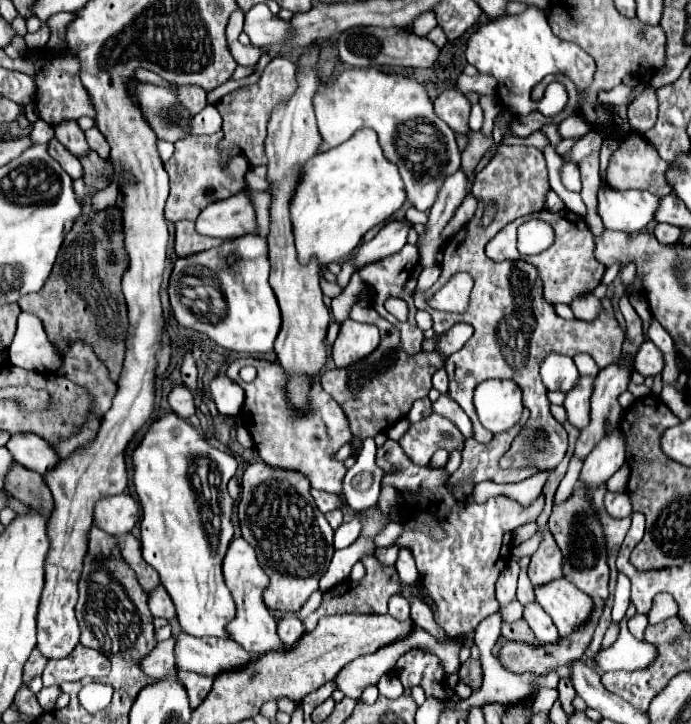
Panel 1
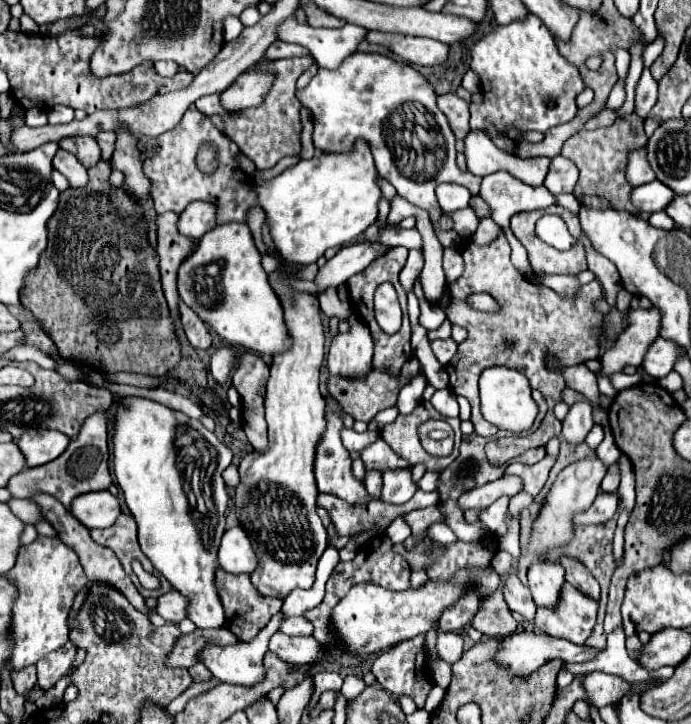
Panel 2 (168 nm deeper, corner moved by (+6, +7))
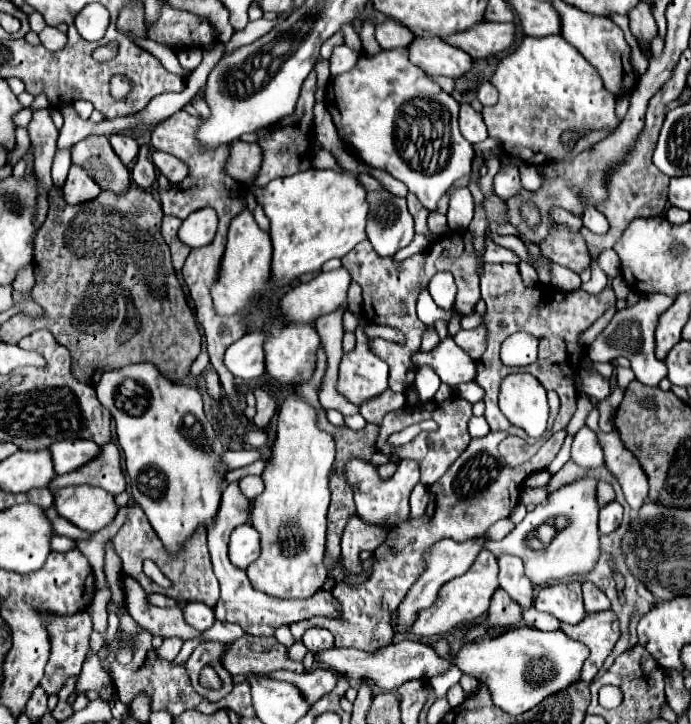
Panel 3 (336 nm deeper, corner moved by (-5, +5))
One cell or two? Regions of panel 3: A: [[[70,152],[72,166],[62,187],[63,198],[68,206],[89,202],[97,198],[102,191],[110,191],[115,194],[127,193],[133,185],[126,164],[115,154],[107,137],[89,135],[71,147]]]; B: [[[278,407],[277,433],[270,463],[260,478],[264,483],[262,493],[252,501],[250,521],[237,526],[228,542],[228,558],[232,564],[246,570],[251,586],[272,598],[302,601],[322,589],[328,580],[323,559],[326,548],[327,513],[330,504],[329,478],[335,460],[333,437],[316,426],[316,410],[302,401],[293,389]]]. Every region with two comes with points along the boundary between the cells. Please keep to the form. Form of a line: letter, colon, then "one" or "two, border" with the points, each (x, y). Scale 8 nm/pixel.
A: two, border (72, 164), (74, 163), (82, 168), (101, 191)
B: two, border (249, 521), (259, 535), (260, 549), (259, 555), (246, 569)

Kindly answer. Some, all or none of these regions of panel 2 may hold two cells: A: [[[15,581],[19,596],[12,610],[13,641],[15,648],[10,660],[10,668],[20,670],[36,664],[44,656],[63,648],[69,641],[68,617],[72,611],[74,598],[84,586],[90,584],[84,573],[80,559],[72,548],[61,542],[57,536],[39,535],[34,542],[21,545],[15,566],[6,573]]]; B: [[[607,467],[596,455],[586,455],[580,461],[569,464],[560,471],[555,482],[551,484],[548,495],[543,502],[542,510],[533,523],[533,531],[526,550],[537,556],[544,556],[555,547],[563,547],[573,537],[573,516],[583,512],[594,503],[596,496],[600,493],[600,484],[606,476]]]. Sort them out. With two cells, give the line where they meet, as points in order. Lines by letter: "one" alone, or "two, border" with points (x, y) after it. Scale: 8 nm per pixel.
A: one
B: one

